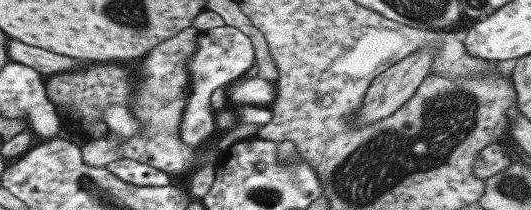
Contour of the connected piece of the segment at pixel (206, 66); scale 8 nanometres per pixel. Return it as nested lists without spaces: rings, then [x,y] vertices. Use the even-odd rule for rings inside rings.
[[[224,25],[223,27],[200,31],[200,35],[196,39],[196,51],[186,61],[186,68],[190,74],[188,87],[190,87],[191,93],[186,107],[182,111],[180,123],[178,123],[178,139],[193,147],[212,139],[218,133],[212,110],[210,110],[212,91],[240,78],[254,64],[255,55],[252,43],[238,29]]]

